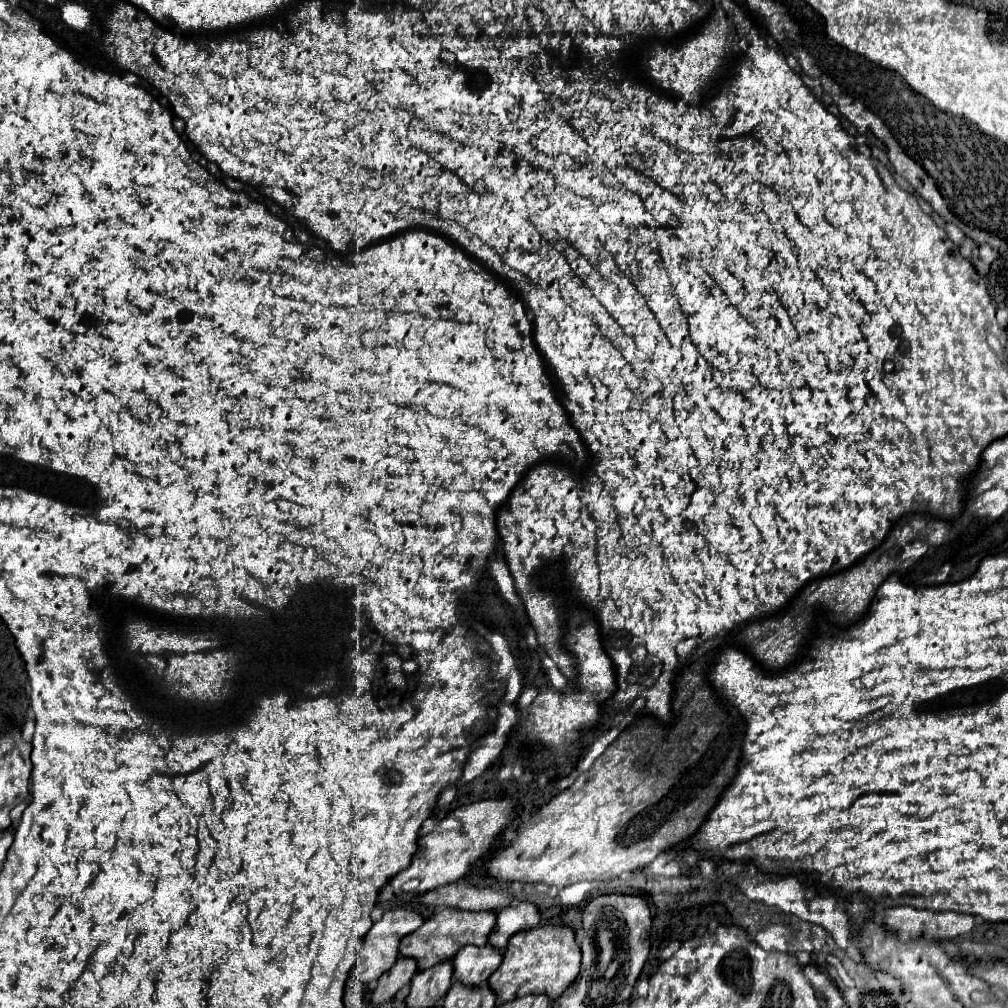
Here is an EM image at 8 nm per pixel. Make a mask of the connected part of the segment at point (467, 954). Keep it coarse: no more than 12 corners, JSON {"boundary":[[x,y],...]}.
{"boundary":[[491,944],[463,946],[453,958],[453,978],[485,984],[503,960]]}

